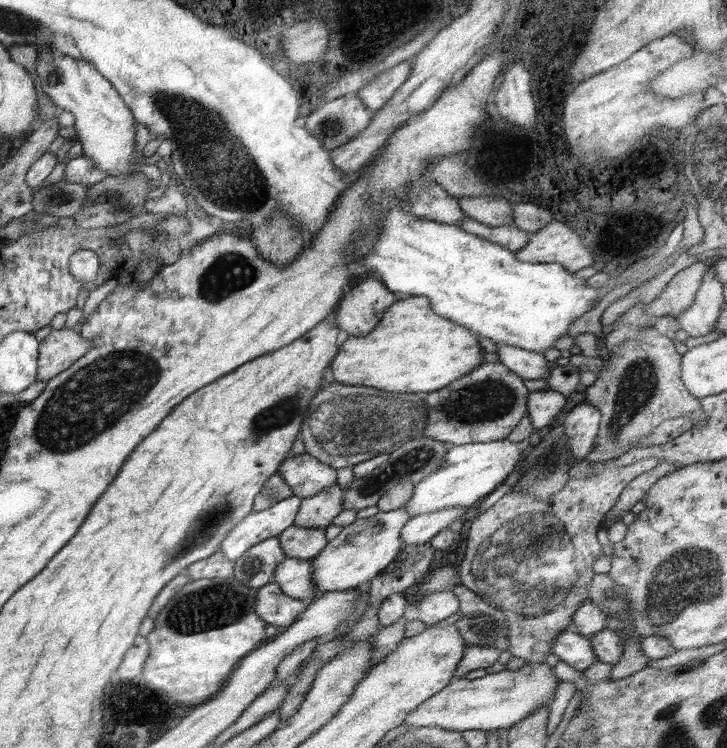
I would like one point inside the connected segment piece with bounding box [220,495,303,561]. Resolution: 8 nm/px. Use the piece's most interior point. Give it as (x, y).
(259, 525)

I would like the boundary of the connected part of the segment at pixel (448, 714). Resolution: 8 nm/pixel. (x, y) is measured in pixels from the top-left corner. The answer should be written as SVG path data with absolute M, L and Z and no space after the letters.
M542 662L542 664L526 663L522 668L515 671L506 669L497 673L487 673L486 676L473 680L469 680L466 677L454 678L451 680L451 684L410 714L403 724L407 724L412 728L437 727L454 732L464 730L508 730L512 726L522 722L524 718L530 717L531 714L535 713L535 710L540 710L543 706L550 705L551 702L554 702L559 684L559 676L552 670L552 666L545 662Z

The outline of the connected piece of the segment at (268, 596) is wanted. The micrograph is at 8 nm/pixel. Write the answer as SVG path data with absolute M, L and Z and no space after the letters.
M273 581L258 590L255 611L267 624L288 628L307 610L307 606L304 601L283 594Z

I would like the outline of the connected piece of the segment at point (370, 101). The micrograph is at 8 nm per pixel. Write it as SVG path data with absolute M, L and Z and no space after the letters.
M405 60L380 72L370 84L358 90L356 94L367 104L368 109L377 112L391 101L398 88L406 82L410 70L412 70L412 60Z

